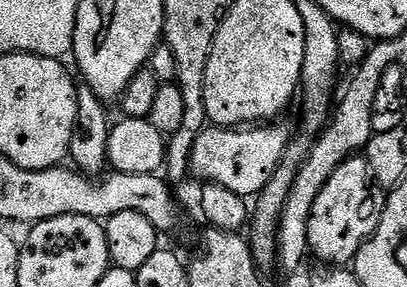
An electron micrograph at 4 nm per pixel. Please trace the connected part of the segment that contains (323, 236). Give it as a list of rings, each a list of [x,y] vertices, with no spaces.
[[[356,155],[349,158],[333,175],[329,175],[329,183],[321,187],[321,195],[317,195],[317,203],[313,203],[309,215],[309,235],[307,248],[327,267],[343,267],[354,262],[359,248],[374,235],[381,216],[380,202],[375,202],[371,194],[373,174],[367,158]]]

